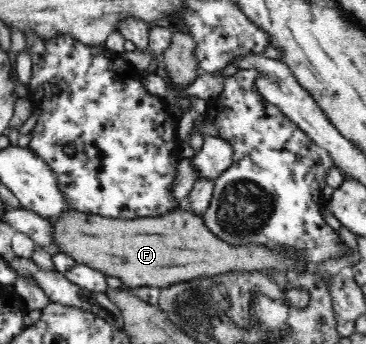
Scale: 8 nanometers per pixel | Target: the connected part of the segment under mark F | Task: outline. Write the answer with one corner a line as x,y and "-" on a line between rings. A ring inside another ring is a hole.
68,207
57,215
48,215
48,242
74,263
82,264
104,274
116,277
128,288
164,288
188,281
200,275
214,275
232,269
270,269
270,267
296,267
304,261
276,257
260,246
232,249
216,238
199,215
186,210
158,219
120,220
90,215

